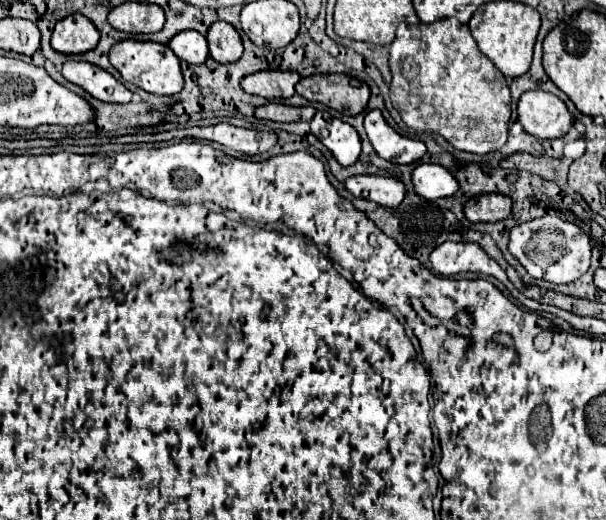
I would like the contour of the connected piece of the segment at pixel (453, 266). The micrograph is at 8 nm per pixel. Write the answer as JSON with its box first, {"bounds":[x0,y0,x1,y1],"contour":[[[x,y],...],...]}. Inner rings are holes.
{"bounds":[429,242,569,322],"contour":[[[443,242],[439,248],[435,248],[431,254],[429,254],[429,260],[431,260],[431,266],[437,274],[443,274],[443,276],[453,276],[453,274],[459,274],[459,272],[481,272],[481,274],[489,274],[489,276],[495,276],[499,282],[503,282],[507,286],[507,290],[511,292],[513,298],[517,298],[525,308],[529,310],[547,310],[547,312],[553,312],[559,316],[565,314],[567,322],[569,322],[569,312],[563,312],[559,308],[553,308],[553,306],[543,306],[535,300],[529,300],[527,296],[523,296],[507,278],[505,270],[485,254],[485,250],[479,246],[479,244],[469,244],[469,242]]]}

